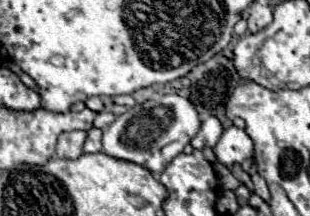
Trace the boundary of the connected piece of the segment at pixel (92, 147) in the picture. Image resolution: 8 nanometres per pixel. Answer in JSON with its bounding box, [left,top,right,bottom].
[84,128,102,154]

